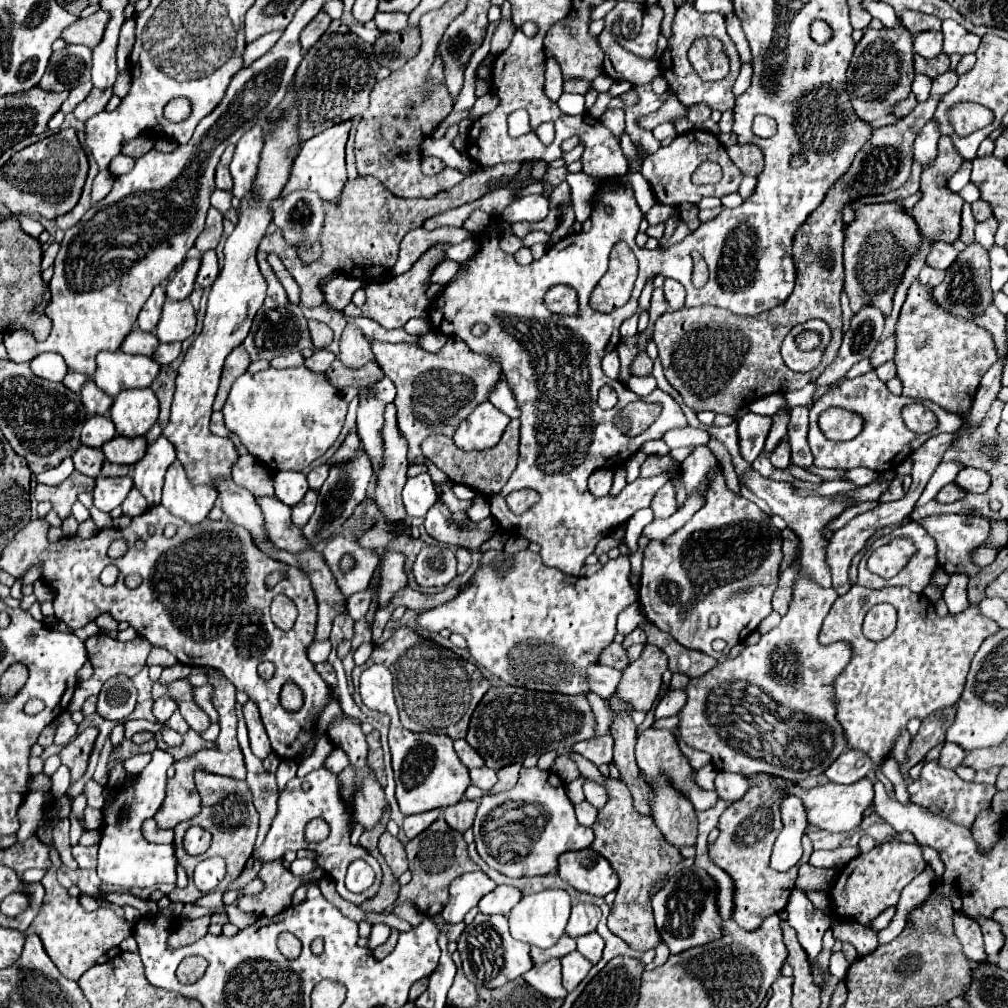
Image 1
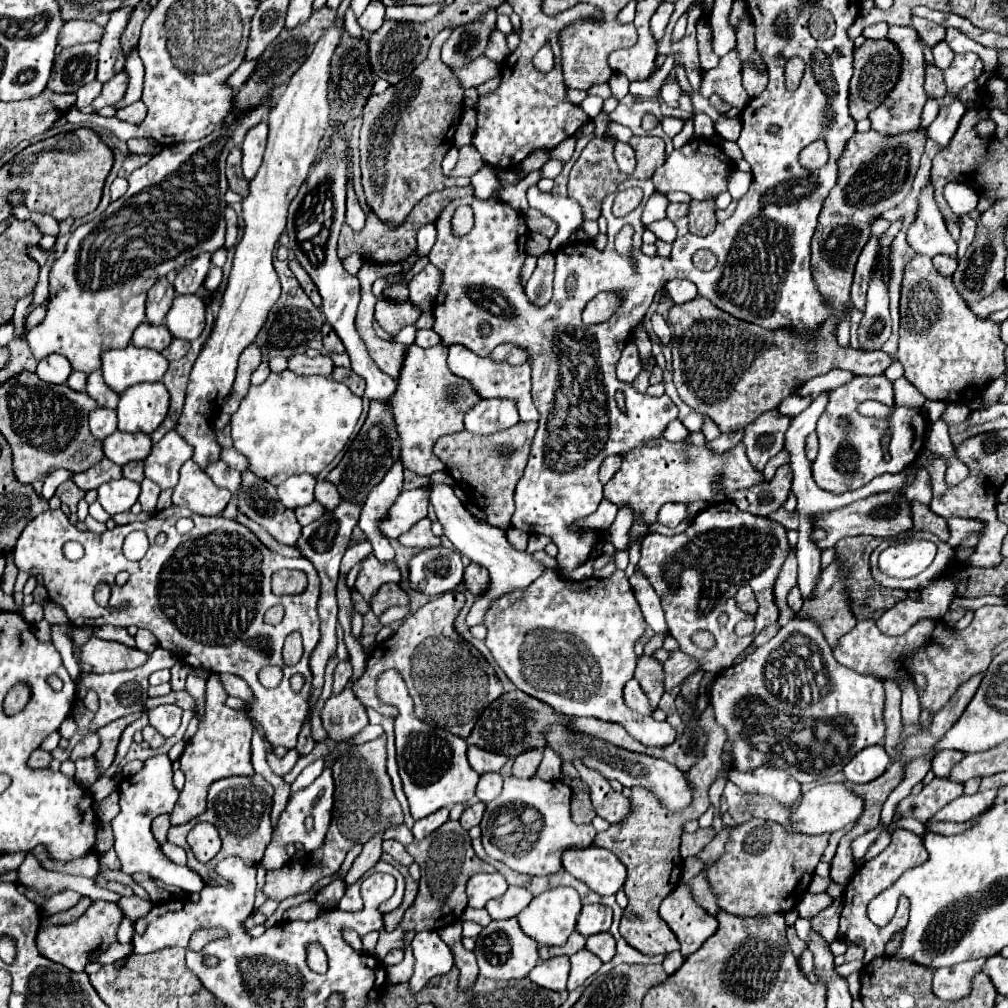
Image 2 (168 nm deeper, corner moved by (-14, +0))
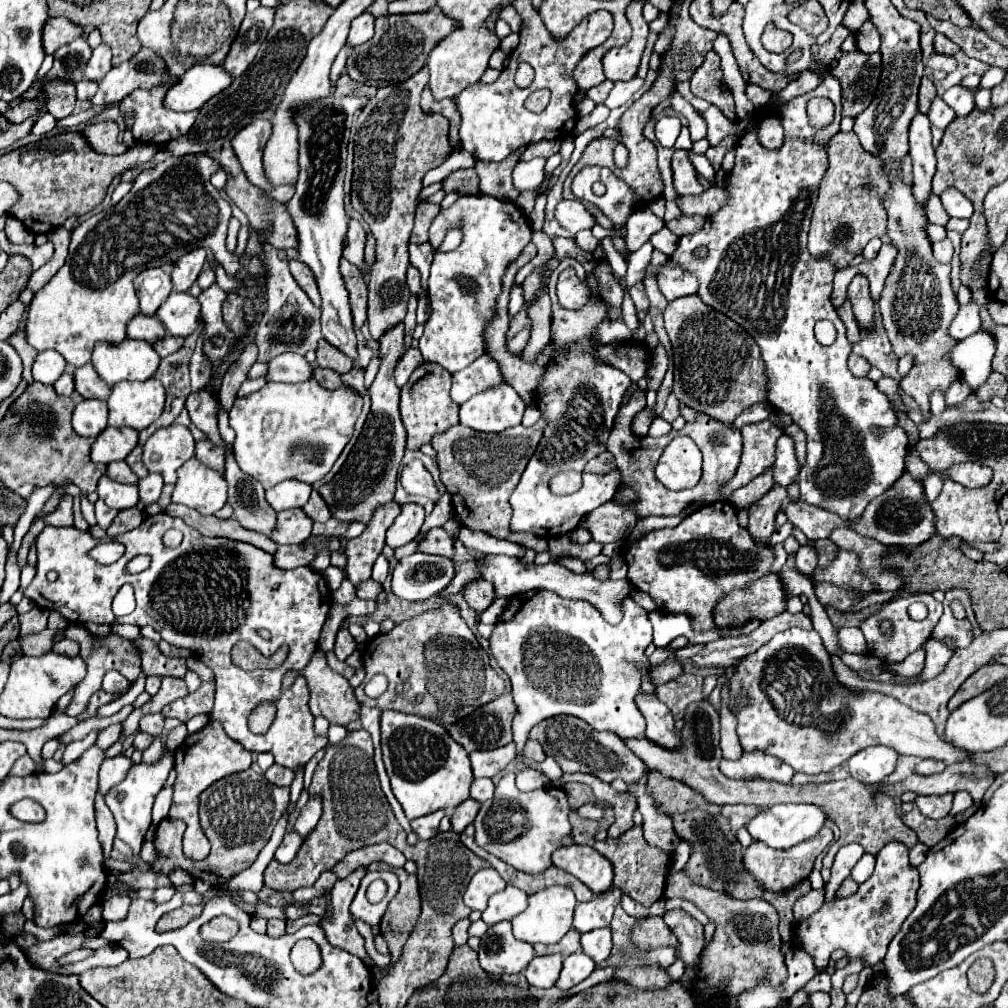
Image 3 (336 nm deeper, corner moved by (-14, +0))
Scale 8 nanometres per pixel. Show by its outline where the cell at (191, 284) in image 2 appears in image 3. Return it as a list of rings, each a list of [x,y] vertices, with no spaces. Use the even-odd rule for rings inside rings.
[[[194,249],[194,251],[182,255],[176,261],[176,267],[172,271],[174,291],[188,291],[194,285],[196,277],[200,275],[204,263],[206,263],[206,251],[204,249]]]

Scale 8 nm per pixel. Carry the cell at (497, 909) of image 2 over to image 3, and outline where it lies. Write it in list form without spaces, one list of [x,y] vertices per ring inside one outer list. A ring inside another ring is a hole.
[[[506,885],[504,891],[496,893],[488,901],[486,911],[482,913],[482,921],[486,925],[494,925],[496,921],[516,917],[518,913],[524,911],[524,907],[528,907],[528,893],[524,893],[522,889],[516,889],[514,885]]]

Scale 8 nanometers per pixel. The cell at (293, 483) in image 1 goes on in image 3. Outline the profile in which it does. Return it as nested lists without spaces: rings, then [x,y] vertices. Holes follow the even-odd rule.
[[[288,479],[288,481],[278,483],[276,487],[268,489],[266,499],[276,511],[296,509],[296,507],[306,505],[306,501],[310,497],[310,491],[312,491],[312,485],[304,485],[302,481],[290,481]]]

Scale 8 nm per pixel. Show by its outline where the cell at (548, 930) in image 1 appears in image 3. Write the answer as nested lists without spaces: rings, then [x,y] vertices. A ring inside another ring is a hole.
[[[556,885],[556,887],[542,889],[540,893],[530,895],[528,907],[512,919],[514,937],[520,941],[528,941],[532,945],[536,945],[536,943],[558,943],[568,933],[568,929],[572,927],[574,907],[576,907],[576,897],[574,897],[574,891],[570,887]]]

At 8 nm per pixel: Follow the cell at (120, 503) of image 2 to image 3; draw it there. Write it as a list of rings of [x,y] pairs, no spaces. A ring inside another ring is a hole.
[[[106,475],[98,481],[96,493],[100,495],[100,499],[102,499],[110,509],[116,509],[116,511],[136,507],[138,501],[140,501],[140,499],[138,499],[138,487],[136,487],[136,485],[116,483],[116,481],[108,479]]]

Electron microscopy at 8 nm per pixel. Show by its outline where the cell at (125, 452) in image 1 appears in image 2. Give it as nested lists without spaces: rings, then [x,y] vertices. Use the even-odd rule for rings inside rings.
[[[114,431],[104,439],[104,455],[116,465],[126,465],[128,461],[142,461],[148,457],[152,441],[146,433],[122,433]]]

